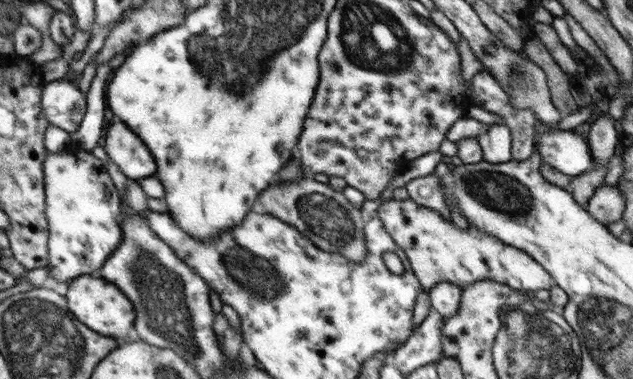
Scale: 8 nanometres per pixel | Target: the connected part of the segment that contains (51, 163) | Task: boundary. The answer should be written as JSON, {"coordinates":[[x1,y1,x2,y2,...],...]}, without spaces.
{"coordinates":[[65,151,45,155,44,192,47,217,48,276,67,282,81,275,95,275,123,239,122,202,108,170,99,158,79,162]]}

